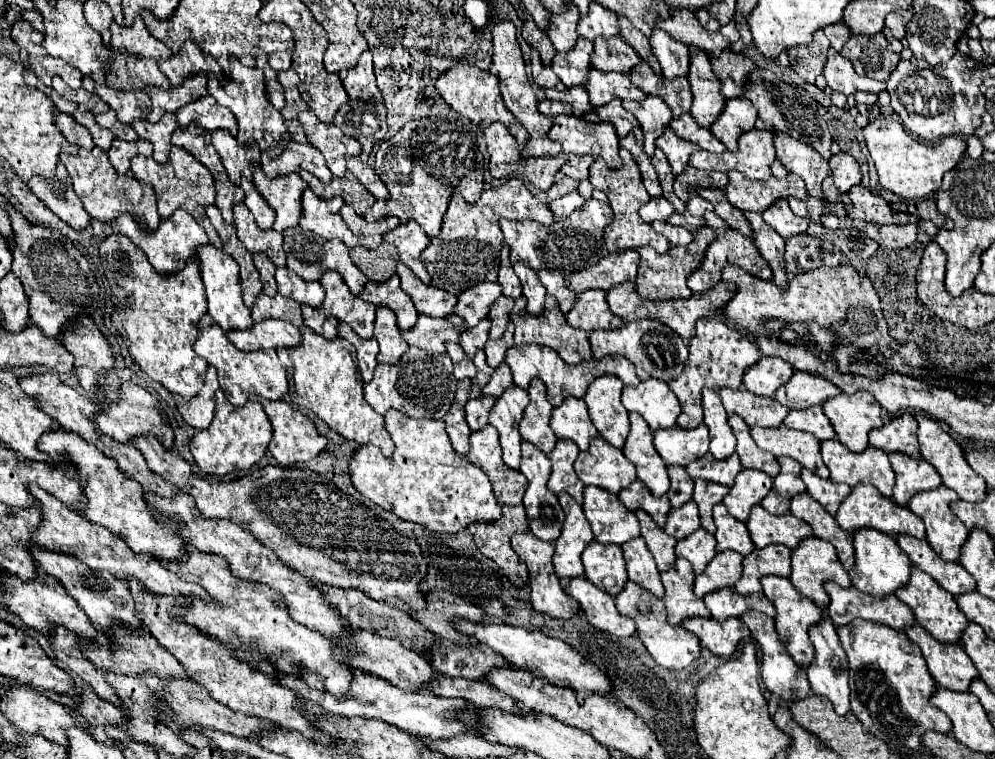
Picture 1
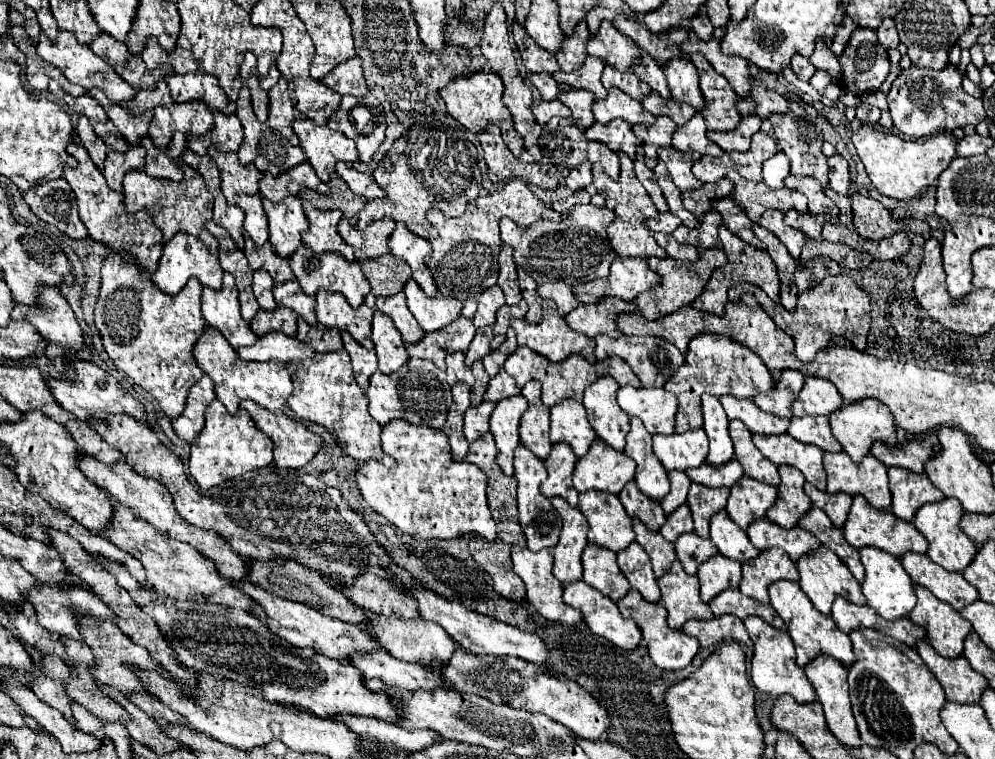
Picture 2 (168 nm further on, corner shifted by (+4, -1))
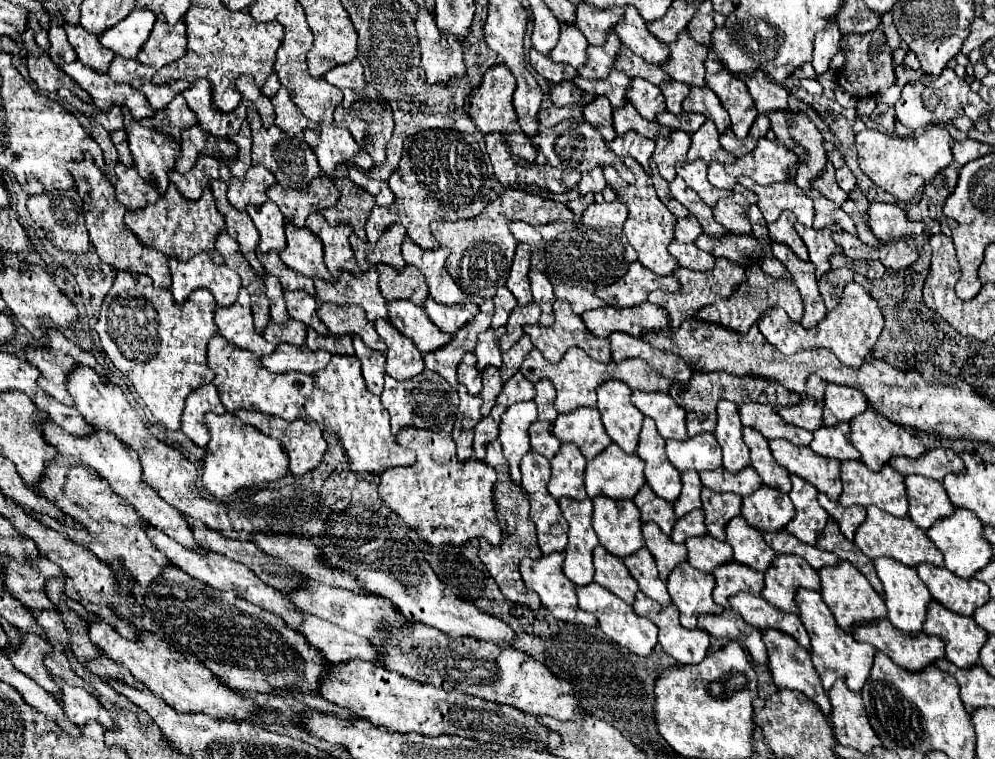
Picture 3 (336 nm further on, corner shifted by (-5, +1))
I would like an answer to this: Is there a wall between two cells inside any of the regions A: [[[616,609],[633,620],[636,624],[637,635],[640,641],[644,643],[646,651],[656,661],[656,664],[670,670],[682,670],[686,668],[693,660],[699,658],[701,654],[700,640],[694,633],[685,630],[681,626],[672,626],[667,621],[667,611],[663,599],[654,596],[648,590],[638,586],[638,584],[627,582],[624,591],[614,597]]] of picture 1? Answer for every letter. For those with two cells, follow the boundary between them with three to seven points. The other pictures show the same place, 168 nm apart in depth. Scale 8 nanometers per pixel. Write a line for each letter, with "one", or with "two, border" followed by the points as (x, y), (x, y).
A: one

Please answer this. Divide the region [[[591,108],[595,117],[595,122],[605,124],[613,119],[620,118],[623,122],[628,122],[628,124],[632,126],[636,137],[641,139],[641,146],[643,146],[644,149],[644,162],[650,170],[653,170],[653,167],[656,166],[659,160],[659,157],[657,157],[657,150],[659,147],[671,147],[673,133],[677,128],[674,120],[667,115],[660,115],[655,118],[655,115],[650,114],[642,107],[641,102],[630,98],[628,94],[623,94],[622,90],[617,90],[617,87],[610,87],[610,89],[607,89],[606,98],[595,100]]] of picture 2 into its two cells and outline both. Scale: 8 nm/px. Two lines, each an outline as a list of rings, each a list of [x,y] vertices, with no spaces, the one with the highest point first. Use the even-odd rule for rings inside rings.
[[[617,87],[607,89],[606,98],[595,100],[591,108],[595,122],[598,123],[605,124],[620,118],[630,126],[637,126],[637,124],[652,126],[656,121],[655,115],[646,111],[641,102],[630,98],[628,94],[623,94],[622,90],[617,90]]]
[[[667,115],[657,117],[652,126],[641,124],[632,126],[636,137],[641,139],[641,146],[644,149],[644,162],[650,170],[653,170],[659,160],[659,157],[657,157],[659,147],[671,147],[671,140],[676,128],[677,125],[674,120]]]

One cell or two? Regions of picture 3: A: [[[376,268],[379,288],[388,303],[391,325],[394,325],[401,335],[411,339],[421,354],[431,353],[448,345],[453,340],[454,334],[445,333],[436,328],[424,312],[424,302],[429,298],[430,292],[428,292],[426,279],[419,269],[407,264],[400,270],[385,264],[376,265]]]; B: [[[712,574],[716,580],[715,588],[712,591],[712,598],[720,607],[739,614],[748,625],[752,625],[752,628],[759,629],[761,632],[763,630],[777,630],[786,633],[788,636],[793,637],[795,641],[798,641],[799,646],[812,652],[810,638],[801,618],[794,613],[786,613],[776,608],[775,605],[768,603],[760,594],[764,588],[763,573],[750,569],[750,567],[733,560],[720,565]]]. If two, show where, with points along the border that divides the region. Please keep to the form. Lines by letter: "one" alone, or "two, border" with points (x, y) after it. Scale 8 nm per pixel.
A: two, border (388, 303), (392, 300), (404, 298), (423, 308)
B: two, border (759, 594), (746, 591), (736, 592), (728, 600), (731, 609)

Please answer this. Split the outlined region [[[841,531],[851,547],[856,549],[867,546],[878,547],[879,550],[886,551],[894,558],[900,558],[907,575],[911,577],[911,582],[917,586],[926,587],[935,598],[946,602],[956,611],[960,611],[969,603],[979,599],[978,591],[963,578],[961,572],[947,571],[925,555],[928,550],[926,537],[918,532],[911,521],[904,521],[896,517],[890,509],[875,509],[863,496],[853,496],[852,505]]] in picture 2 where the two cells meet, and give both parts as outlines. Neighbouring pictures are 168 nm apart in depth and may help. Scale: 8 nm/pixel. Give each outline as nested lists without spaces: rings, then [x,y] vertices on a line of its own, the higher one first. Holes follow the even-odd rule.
[[[853,496],[852,505],[841,531],[851,547],[856,549],[867,546],[878,547],[879,550],[886,551],[894,558],[901,558],[901,555],[908,551],[926,554],[926,550],[928,550],[926,537],[918,532],[911,521],[904,521],[896,517],[890,509],[875,509],[863,496]]]
[[[908,551],[901,555],[900,561],[911,582],[926,587],[935,598],[956,611],[979,599],[978,591],[963,578],[961,572],[947,571],[925,553]]]

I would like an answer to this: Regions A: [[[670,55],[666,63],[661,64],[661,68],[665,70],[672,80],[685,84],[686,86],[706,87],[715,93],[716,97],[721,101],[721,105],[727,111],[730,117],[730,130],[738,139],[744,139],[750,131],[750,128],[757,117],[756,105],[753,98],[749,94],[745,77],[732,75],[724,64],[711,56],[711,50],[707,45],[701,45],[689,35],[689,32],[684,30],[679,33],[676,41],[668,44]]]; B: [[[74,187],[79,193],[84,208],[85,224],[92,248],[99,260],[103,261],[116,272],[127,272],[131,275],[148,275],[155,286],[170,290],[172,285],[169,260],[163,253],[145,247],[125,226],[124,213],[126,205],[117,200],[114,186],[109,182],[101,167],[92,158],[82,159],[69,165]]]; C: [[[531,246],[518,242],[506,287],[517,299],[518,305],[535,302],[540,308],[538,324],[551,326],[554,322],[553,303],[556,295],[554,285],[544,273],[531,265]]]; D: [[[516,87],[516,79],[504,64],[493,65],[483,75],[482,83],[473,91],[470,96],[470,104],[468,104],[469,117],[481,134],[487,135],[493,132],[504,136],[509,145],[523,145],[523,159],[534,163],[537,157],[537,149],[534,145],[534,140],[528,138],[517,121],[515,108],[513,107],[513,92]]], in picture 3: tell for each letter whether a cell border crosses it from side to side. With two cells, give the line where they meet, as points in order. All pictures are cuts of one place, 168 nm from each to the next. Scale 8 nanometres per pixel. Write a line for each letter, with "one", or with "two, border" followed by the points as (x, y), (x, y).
A: two, border (711, 56), (703, 63), (707, 85)
B: one
C: two, border (531, 267), (527, 276), (534, 301)
D: one

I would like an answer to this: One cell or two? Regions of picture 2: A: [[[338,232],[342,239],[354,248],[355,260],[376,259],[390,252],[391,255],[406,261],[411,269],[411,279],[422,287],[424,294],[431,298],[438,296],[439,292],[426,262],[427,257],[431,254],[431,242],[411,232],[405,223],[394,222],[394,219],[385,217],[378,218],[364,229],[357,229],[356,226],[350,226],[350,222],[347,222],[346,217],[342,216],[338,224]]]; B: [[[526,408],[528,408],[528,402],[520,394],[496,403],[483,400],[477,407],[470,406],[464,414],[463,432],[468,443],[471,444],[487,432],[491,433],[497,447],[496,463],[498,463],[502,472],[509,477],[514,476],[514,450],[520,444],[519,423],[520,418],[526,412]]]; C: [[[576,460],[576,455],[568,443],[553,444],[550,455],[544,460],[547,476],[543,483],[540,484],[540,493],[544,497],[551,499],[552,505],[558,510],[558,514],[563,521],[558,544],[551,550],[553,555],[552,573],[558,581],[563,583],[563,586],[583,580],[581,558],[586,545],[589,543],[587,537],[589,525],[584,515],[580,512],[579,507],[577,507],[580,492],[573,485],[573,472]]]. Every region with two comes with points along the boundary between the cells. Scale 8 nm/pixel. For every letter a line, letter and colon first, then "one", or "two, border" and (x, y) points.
A: two, border (395, 222), (394, 228), (387, 239), (389, 251)
B: two, border (496, 403), (488, 420), (489, 431)
C: two, border (550, 498), (561, 496), (568, 503), (576, 506)

